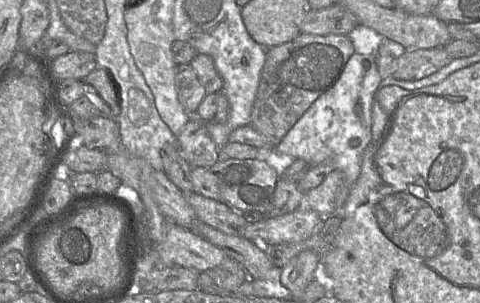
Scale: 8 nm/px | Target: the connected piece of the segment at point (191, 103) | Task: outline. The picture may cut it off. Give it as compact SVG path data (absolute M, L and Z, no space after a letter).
M191 64L176 66L175 88L181 106L190 115L195 115L197 108L207 94Z

